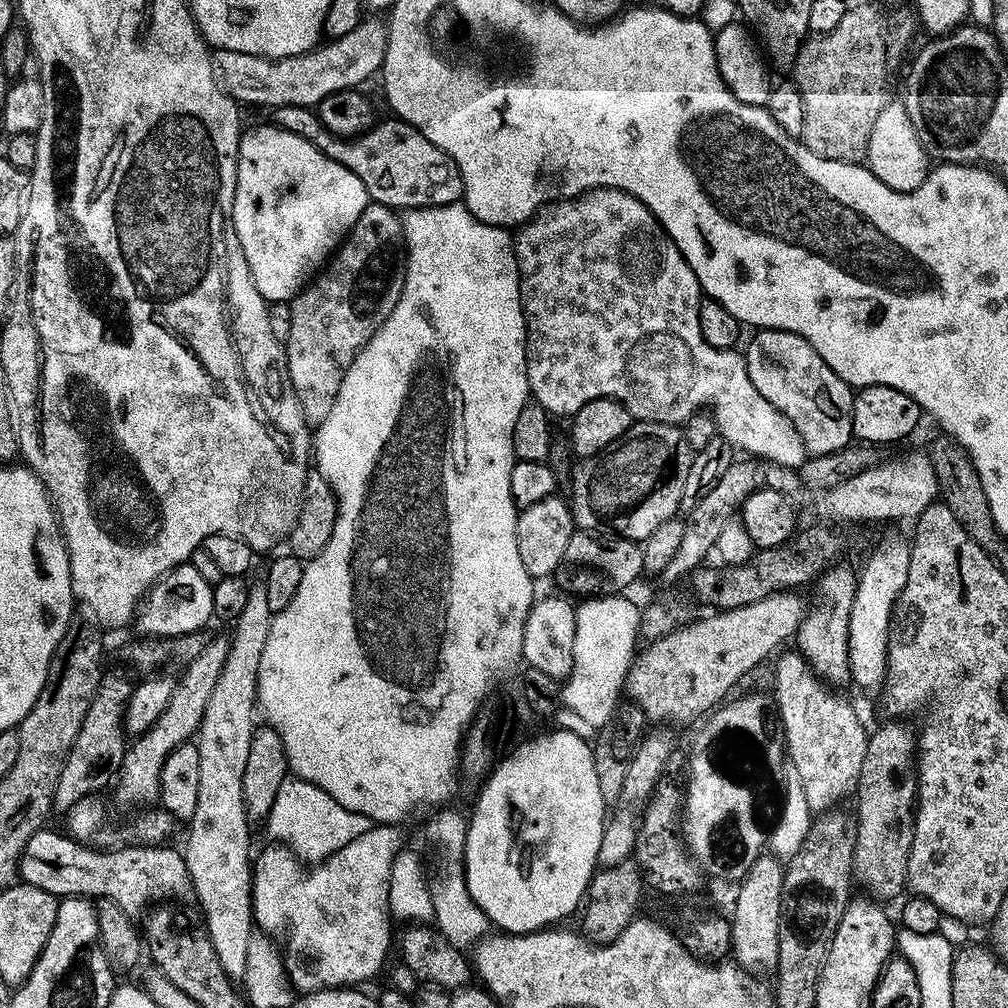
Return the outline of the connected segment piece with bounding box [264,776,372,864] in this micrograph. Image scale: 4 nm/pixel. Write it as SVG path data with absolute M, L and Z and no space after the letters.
M289 776L284 779L274 805L266 817L271 839L292 849L298 860L306 864L323 863L342 846L348 845L354 838L360 837L372 826L365 815L346 810L340 802L317 784L301 777Z

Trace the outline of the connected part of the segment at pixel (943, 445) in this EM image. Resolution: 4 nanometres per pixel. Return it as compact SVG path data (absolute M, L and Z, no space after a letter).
M940 434L940 437L933 442L930 455L936 471L936 481L940 487L939 499L951 510L954 518L962 522L966 534L970 534L974 542L981 544L985 552L995 553L996 540L998 541L996 524L992 520L990 502L986 502L986 490L982 490L982 482L978 478L974 462L955 440L944 434Z

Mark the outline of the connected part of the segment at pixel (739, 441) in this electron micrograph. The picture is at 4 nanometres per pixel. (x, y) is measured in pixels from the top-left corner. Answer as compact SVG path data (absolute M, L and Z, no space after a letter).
M594 188L584 195L571 200L553 202L540 209L527 224L515 233L514 247L516 250L516 265L520 271L520 301L524 307L524 323L528 325L528 387L530 396L535 403L540 404L553 417L571 417L586 402L591 400L618 400L636 422L655 422L658 424L683 425L691 416L697 415L709 404L711 415L716 421L717 433L732 445L740 448L749 457L761 456L773 465L787 466L789 469L799 469L806 459L804 443L796 427L758 390L754 390L754 382L748 377L748 361L739 351L726 348L715 348L702 338L700 329L700 302L702 293L700 283L690 270L686 258L676 249L675 242L668 233L660 227L650 209L638 198L626 194L617 188Z

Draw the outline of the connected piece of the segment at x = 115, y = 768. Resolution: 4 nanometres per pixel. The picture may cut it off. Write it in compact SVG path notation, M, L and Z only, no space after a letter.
M105 671L101 675L94 702L90 702L90 710L86 710L86 718L82 718L82 730L78 730L78 738L74 738L74 746L70 746L70 754L54 790L52 807L57 813L67 813L82 798L100 793L119 773L126 751L124 711L134 687L134 680L124 672Z

